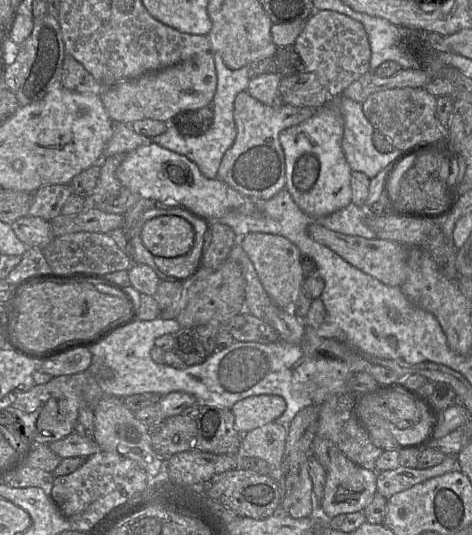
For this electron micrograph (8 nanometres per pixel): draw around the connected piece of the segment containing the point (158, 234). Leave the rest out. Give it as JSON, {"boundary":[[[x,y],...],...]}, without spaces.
{"boundary":[[[162,215],[144,224],[141,238],[154,256],[174,258],[191,250],[195,231],[191,223],[182,217]]]}

